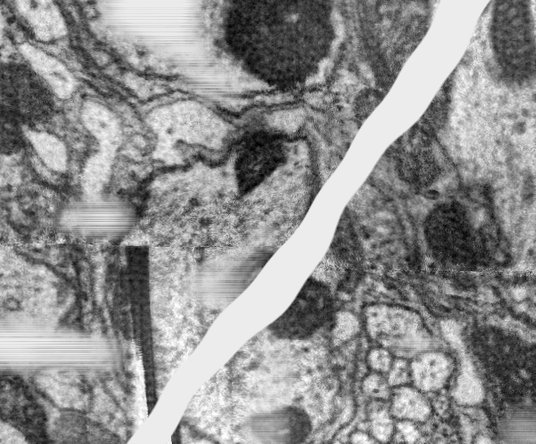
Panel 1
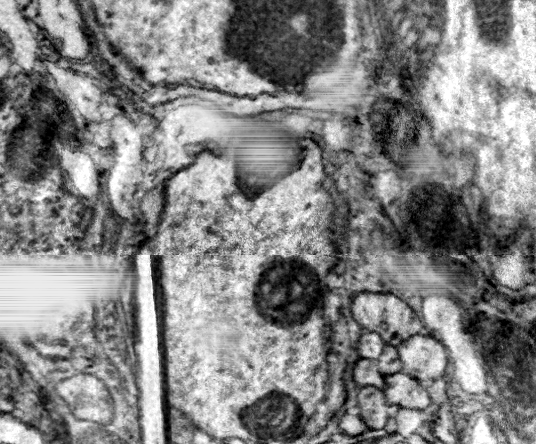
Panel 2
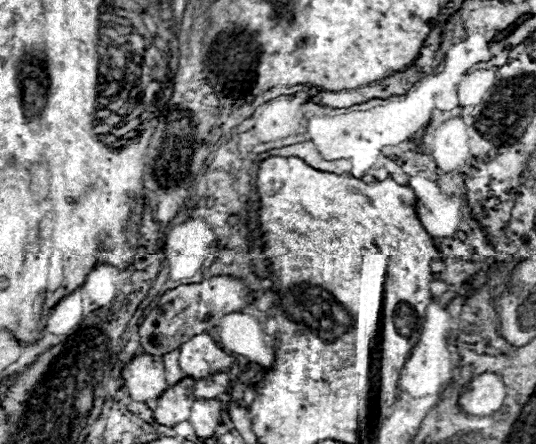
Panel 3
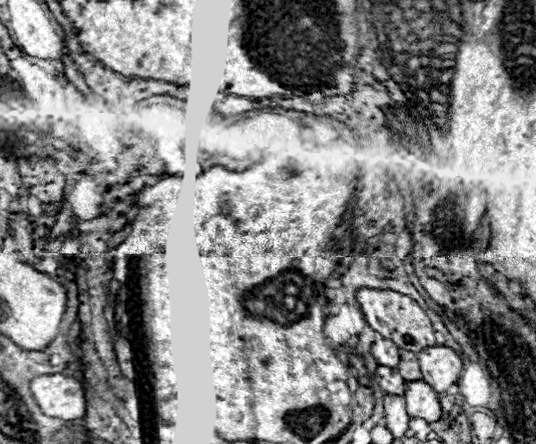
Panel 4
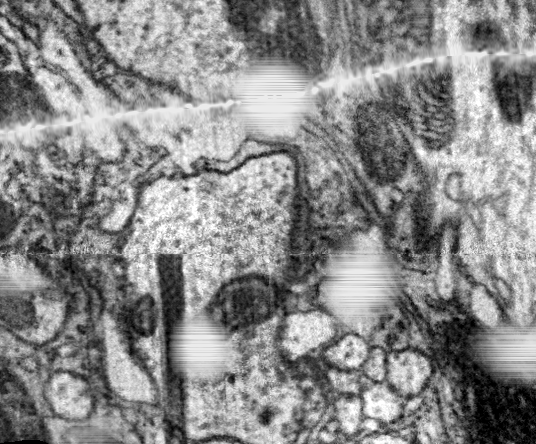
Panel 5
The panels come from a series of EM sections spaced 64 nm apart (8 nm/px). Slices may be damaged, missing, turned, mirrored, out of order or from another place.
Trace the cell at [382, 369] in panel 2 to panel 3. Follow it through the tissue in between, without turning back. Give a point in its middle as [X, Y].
[172, 372]

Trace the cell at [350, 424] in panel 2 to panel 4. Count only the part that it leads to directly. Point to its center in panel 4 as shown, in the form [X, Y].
[381, 437]

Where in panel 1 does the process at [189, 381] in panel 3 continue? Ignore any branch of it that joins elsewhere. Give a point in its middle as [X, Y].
[406, 404]

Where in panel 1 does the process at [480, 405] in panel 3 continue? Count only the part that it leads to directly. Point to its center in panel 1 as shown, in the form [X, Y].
[63, 385]

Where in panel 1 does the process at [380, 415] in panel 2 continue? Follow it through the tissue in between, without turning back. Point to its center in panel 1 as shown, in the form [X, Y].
[382, 426]

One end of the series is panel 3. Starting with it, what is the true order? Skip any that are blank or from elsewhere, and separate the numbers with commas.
3, 5, 4, 1, 2

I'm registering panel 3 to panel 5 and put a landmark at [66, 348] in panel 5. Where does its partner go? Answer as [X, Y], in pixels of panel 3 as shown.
[479, 349]

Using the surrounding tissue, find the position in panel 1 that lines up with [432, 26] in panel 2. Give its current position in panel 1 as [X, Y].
[417, 15]

